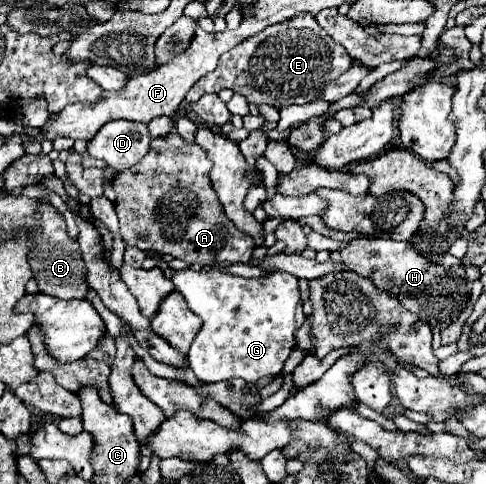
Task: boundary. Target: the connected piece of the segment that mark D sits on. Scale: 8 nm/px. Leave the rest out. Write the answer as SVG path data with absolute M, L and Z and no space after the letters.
M108 121L108 125L104 125L92 141L88 141L88 153L106 161L110 169L120 173L136 165L148 153L148 145L150 135L146 123Z

